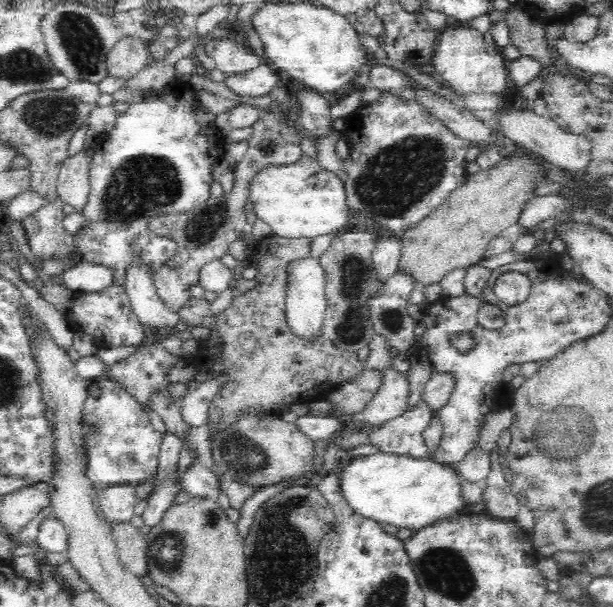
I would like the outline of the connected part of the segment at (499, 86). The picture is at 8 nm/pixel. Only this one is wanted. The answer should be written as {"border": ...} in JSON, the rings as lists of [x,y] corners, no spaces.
{"border":[[[462,24],[450,25],[441,31],[440,41],[433,51],[433,67],[444,79],[444,85],[465,95],[469,93],[500,94],[505,89],[507,60],[492,43],[486,43],[482,33]]]}

